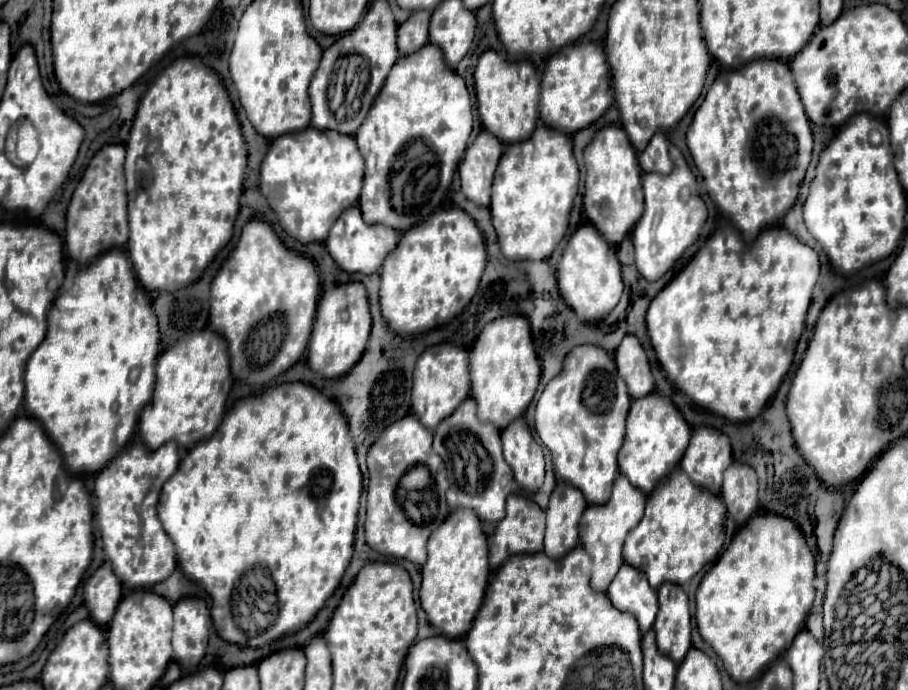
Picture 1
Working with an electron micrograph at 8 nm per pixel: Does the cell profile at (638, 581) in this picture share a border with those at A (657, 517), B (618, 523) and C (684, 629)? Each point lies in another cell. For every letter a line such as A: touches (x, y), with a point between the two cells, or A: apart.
A: touches (643, 574)
B: touches (614, 577)
C: touches (657, 610)

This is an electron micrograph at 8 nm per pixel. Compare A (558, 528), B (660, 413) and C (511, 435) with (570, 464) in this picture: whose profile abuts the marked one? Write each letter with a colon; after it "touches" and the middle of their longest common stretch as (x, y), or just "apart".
A: touches (576, 488)
B: touches (623, 438)
C: touches (538, 441)

